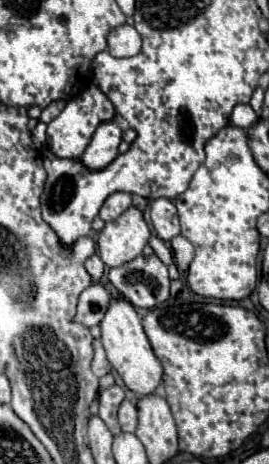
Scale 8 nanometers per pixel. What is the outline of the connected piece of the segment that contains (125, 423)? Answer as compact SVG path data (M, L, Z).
M124 399L122 405L120 405L120 409L118 409L118 421L120 421L122 431L134 433L136 425L138 425L138 415L136 415L136 405L130 403L128 399Z

